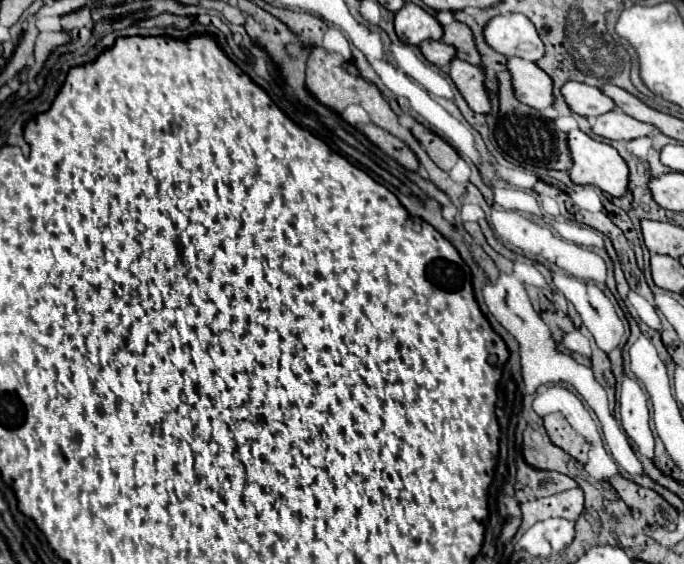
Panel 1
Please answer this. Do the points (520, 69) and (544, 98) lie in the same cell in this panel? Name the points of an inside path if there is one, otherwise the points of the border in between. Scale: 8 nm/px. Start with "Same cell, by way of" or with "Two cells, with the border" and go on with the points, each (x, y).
Same cell, by way of (534, 83)

